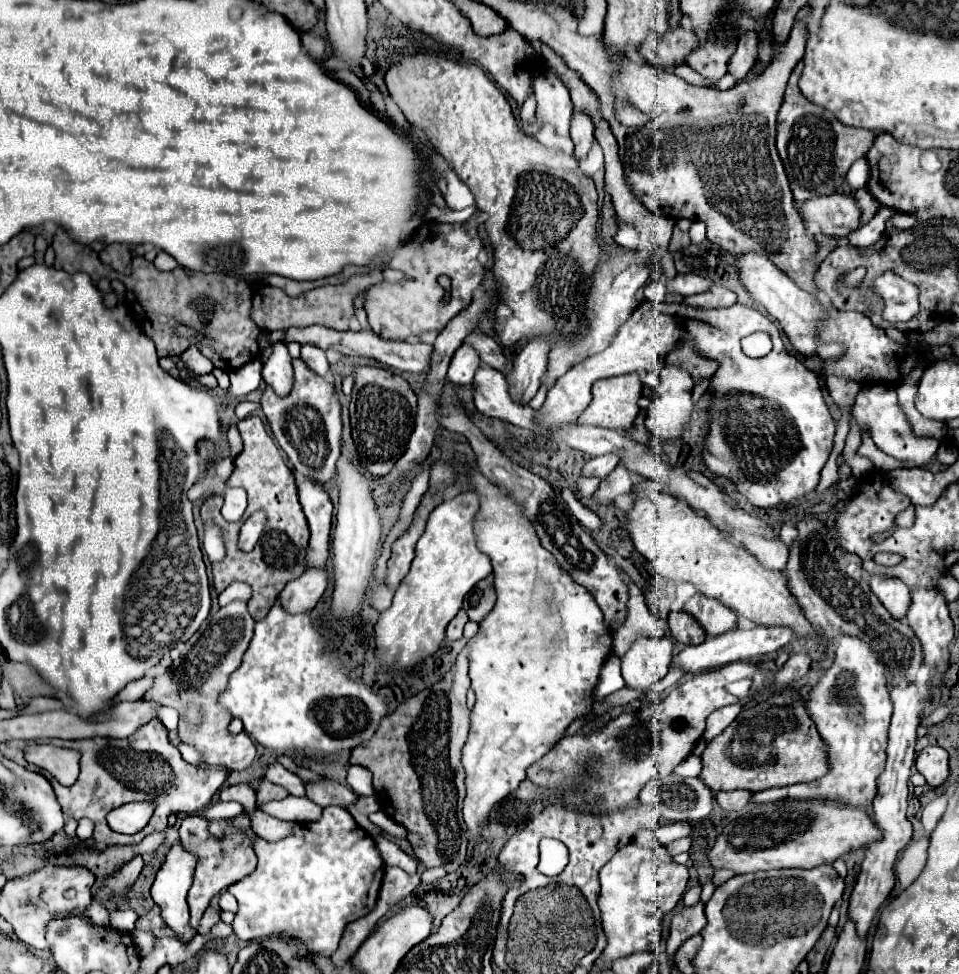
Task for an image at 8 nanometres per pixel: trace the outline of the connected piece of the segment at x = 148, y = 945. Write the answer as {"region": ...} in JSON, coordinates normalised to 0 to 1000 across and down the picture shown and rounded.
{"region":[[[139,955],[139,967],[145,975],[147,982],[155,979],[157,973],[160,973],[160,967],[162,967],[162,961],[157,957],[149,957],[149,955]]]}

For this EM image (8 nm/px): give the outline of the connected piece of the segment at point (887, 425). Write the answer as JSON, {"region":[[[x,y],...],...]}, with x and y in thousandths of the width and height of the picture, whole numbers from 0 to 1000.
{"region":[[[923,394],[900,396],[900,400],[896,402],[896,409],[891,415],[889,427],[894,431],[906,431],[908,450],[914,456],[914,460],[921,462],[923,466],[927,466],[937,473],[946,474],[951,479],[969,480],[971,478],[981,454],[973,452],[973,450],[965,450],[965,452],[954,450],[950,446],[948,433],[946,433],[944,425],[937,421],[937,413],[935,413],[935,405],[933,405],[931,396],[923,396]]]}

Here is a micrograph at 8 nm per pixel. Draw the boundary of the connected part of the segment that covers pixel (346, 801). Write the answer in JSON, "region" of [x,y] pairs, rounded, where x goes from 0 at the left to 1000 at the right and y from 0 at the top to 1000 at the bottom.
{"region":[[[341,799],[318,805],[318,817],[322,821],[326,821],[328,825],[333,825],[335,830],[345,828],[345,825],[362,830],[364,825],[372,823],[370,813],[366,813],[362,807],[358,807],[353,803],[347,803],[347,801],[341,801]]]}

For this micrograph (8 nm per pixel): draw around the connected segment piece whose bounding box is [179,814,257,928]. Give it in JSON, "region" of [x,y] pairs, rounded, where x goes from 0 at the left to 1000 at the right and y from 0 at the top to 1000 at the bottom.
{"region":[[[199,836],[199,838],[195,838],[189,844],[187,850],[188,863],[191,871],[205,879],[201,908],[199,908],[197,918],[195,918],[195,926],[197,926],[197,934],[199,934],[199,951],[201,953],[205,953],[214,932],[218,930],[218,926],[220,926],[220,922],[224,918],[228,918],[237,910],[249,906],[251,901],[260,899],[266,893],[266,889],[268,889],[266,875],[262,873],[262,862],[253,854],[247,854],[245,858],[237,858],[233,862],[222,862],[218,852],[216,852],[216,848],[218,848],[218,844],[212,838]]]}

